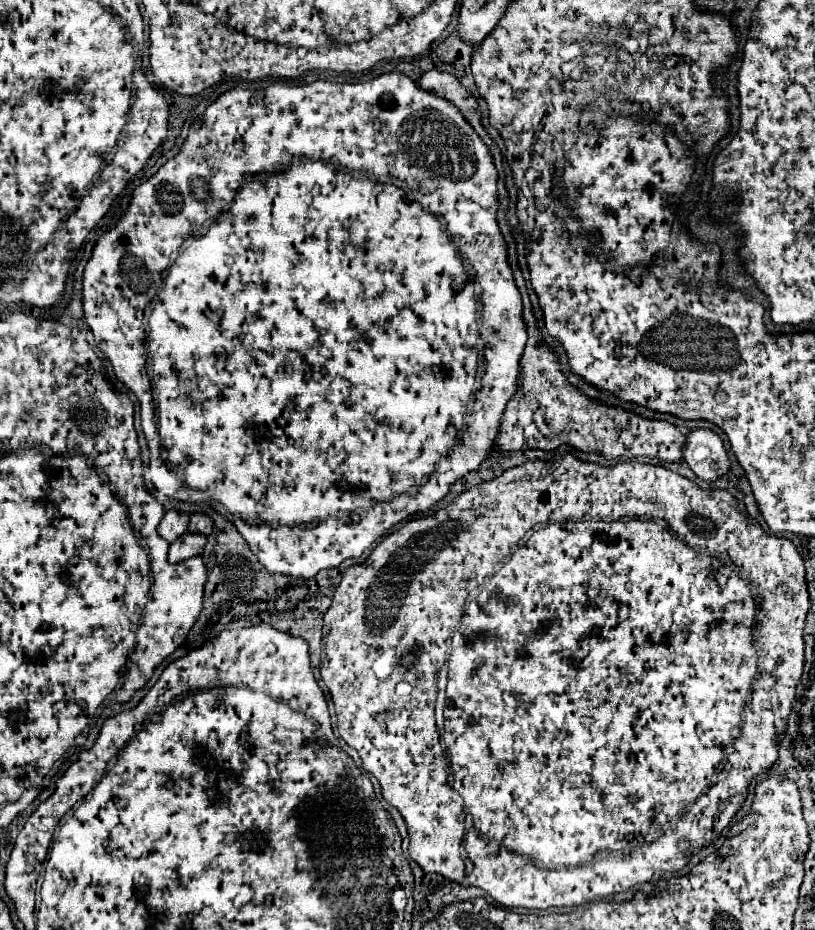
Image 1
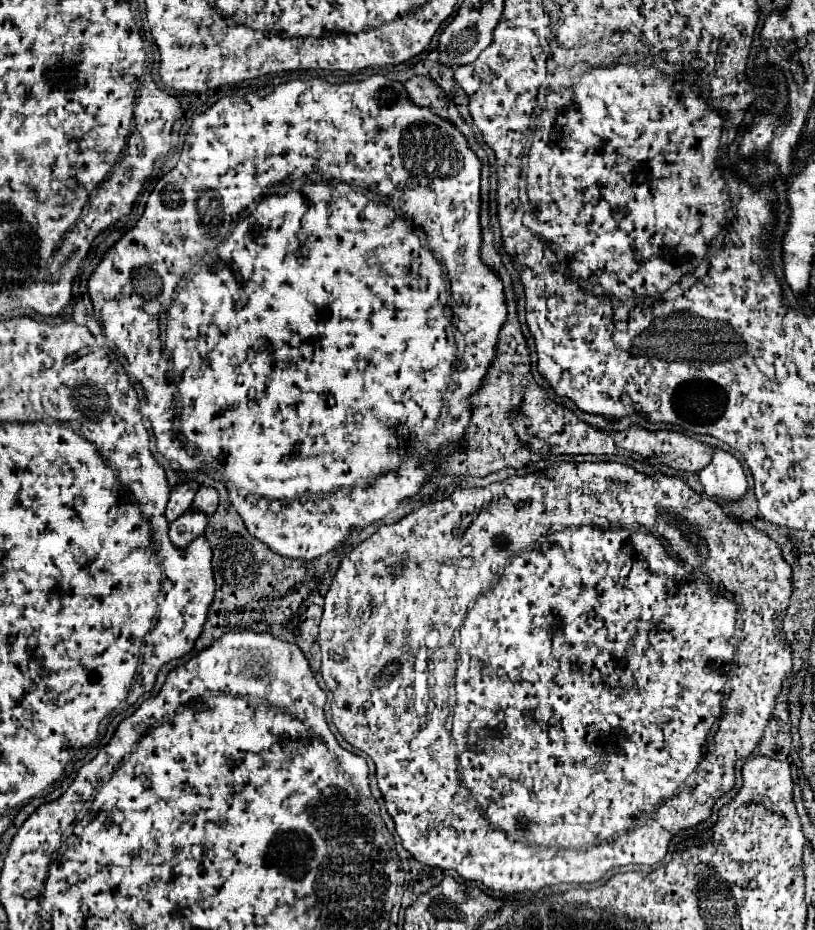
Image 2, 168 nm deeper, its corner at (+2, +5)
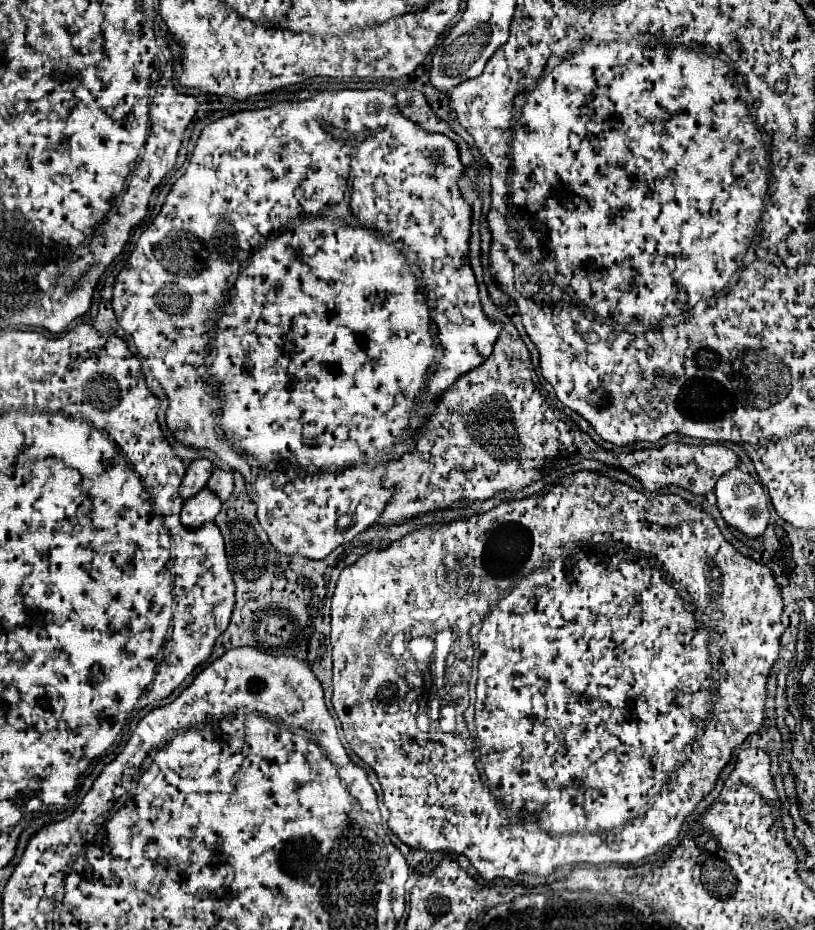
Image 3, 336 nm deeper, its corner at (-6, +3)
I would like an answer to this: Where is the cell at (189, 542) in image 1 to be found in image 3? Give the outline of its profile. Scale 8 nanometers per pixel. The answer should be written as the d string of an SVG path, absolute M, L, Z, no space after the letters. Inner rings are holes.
M202 488L202 492L198 492L198 496L192 496L190 500L184 502L180 520L188 528L198 528L204 522L214 520L220 506L222 506L222 502L218 500L218 496L210 488Z

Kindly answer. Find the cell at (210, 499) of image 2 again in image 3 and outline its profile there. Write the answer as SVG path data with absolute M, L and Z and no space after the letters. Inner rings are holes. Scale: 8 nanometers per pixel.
M214 468L208 488L212 488L220 496L220 500L228 500L228 496L232 494L232 488L234 488L232 472L230 470L222 470L222 468Z

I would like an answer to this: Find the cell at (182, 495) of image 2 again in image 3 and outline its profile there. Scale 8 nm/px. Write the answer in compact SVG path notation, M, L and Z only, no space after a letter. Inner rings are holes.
M198 458L198 460L194 460L194 462L190 464L190 468L186 470L186 476L184 476L182 484L180 484L180 496L182 496L184 500L196 496L196 494L206 486L206 482L208 482L212 470L214 470L212 460L208 460L208 458Z

